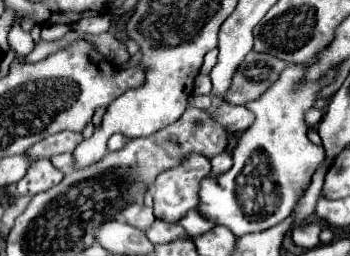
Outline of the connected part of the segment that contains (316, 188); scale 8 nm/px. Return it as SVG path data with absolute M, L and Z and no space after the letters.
M323 162L312 176L310 186L294 208L293 213L295 216L295 225L301 224L308 216L314 213L317 201L322 192L324 178L328 169L328 164Z

